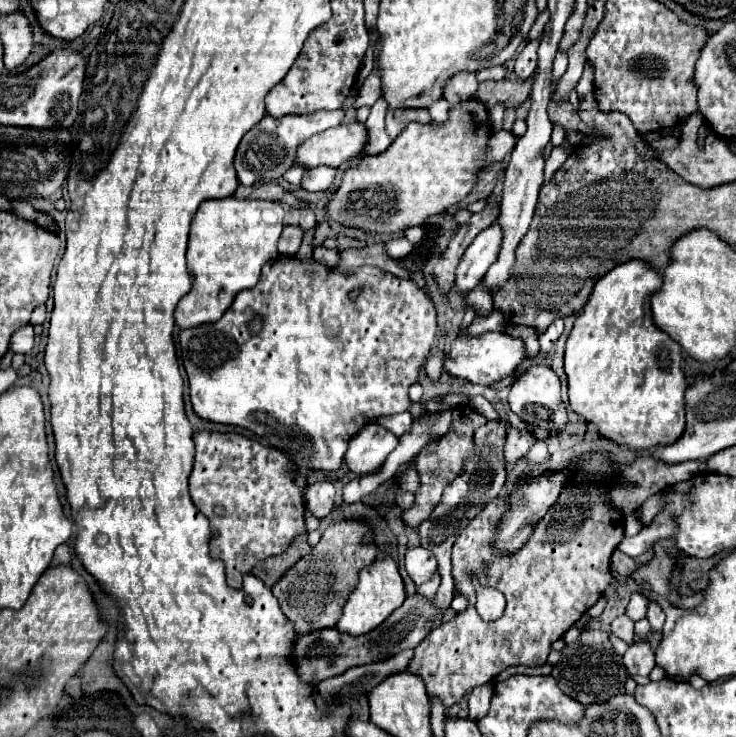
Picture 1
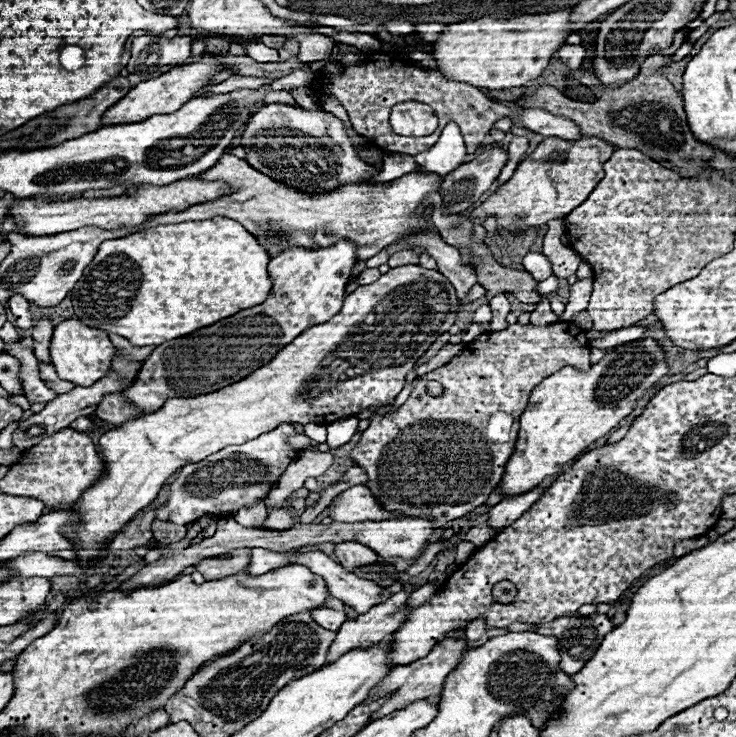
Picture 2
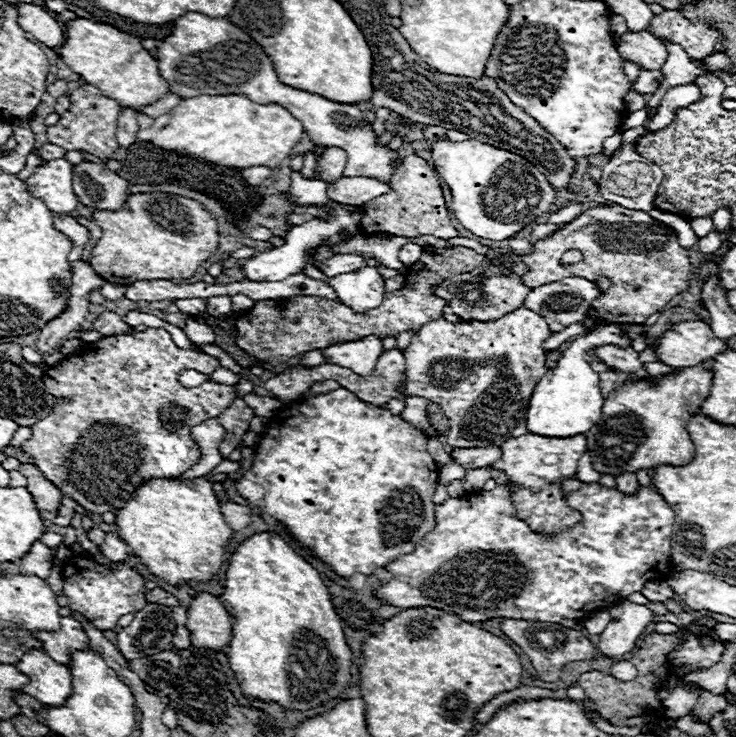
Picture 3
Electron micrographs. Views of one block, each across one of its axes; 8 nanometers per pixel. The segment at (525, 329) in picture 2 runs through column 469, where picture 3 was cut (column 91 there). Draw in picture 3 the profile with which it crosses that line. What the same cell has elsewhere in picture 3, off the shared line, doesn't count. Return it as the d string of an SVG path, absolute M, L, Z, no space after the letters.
M148 328L146 332L106 336L90 342L42 376L48 394L68 398L70 402L54 406L44 420L32 424L32 438L22 444L22 452L34 460L38 470L64 496L78 502L86 512L116 512L120 510L118 504L128 502L146 480L178 478L198 464L202 452L192 440L190 430L208 418L218 418L230 406L236 392L234 386L211 381L187 388L178 382L178 376L182 370L196 370L208 376L218 366L220 362L212 356L180 350L164 328Z

